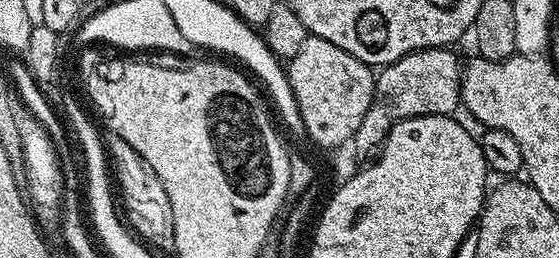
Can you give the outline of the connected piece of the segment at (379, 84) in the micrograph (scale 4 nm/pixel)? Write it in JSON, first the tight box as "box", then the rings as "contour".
{"box":[354,47,462,156],"contour":[[[446,47],[422,49],[394,61],[375,76],[376,92],[372,94],[372,107],[366,109],[366,117],[362,117],[362,125],[358,125],[354,136],[358,154],[371,156],[383,147],[384,138],[398,121],[415,115],[452,113],[455,107],[461,106],[462,63],[456,60],[456,53]]]}

